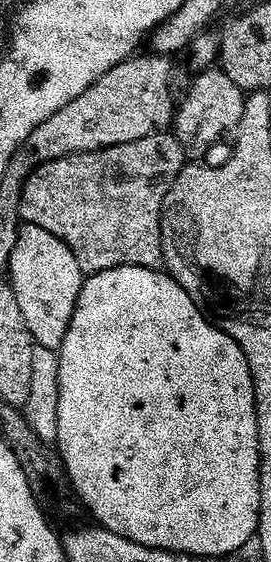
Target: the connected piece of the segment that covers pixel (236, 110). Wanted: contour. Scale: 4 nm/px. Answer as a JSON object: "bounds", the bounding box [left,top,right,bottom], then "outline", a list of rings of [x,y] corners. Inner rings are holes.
{"bounds":[175,69,246,161],"outline":[[[205,69],[200,72],[201,75],[193,83],[193,88],[185,95],[185,100],[180,100],[179,110],[175,115],[175,134],[183,145],[186,156],[193,161],[201,161],[205,154],[212,149],[216,143],[221,143],[225,138],[232,136],[236,132],[237,127],[243,121],[243,111],[245,109],[246,92],[239,89],[239,85],[235,85],[235,81],[231,81],[231,77],[227,77],[227,73],[220,69]]]}

